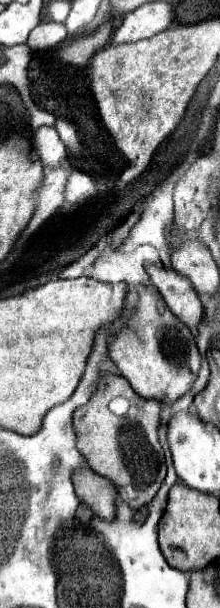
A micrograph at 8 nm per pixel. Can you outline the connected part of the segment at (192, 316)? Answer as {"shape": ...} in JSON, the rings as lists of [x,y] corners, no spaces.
{"shape":[[[145,264],[145,270],[151,278],[151,284],[161,292],[169,310],[183,324],[187,324],[191,332],[195,332],[203,318],[203,304],[195,294],[195,288],[191,286],[191,282],[167,266]]]}

